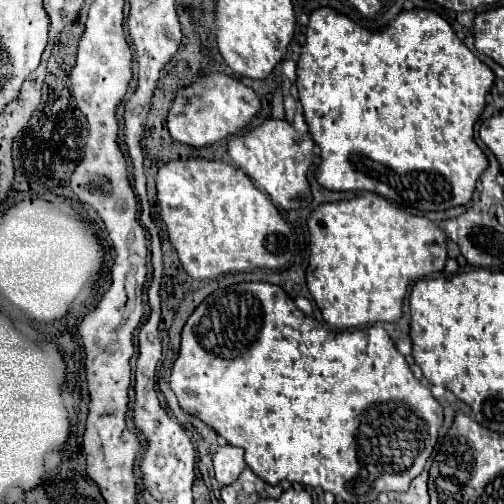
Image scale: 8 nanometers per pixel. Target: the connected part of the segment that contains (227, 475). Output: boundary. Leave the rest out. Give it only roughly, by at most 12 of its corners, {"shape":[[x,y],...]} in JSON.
{"shape":[[218,447],[214,477],[222,485],[246,469],[244,449]]}

